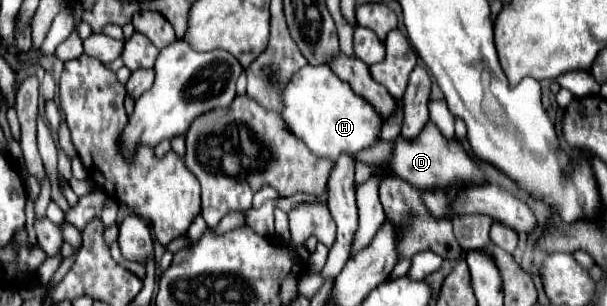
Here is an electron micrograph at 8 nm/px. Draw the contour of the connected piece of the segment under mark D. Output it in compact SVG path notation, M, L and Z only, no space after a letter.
M428 121L428 125L424 127L424 133L420 133L418 139L414 141L406 141L402 137L396 139L388 165L374 167L374 177L384 177L384 175L400 177L420 191L434 189L434 187L448 187L450 183L460 181L460 179L462 181L484 181L484 173L474 163L474 159L466 155L462 145L456 139L452 141L444 139L432 121Z

